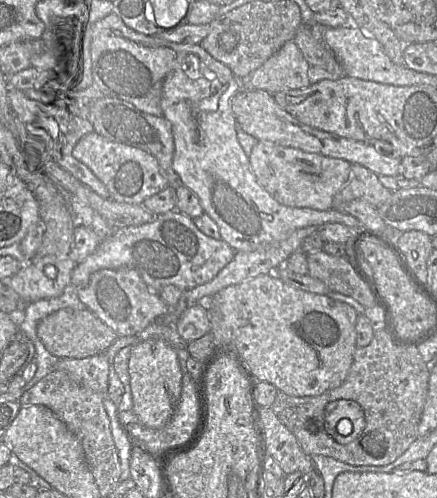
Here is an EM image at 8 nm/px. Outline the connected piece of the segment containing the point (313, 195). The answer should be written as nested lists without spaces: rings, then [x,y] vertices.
[[[258,141],[249,155],[258,183],[280,204],[325,211],[332,208],[335,194],[349,178],[351,163],[346,160],[308,153],[266,141]]]

